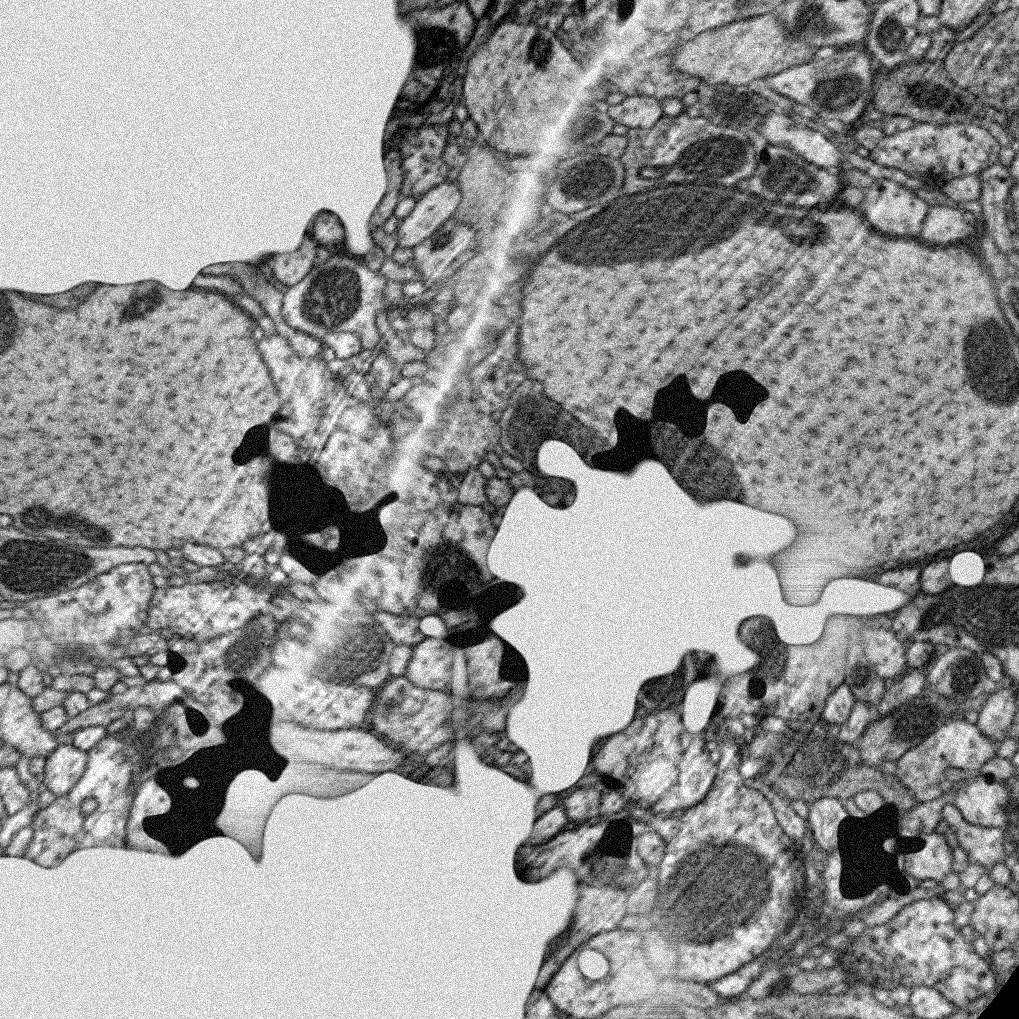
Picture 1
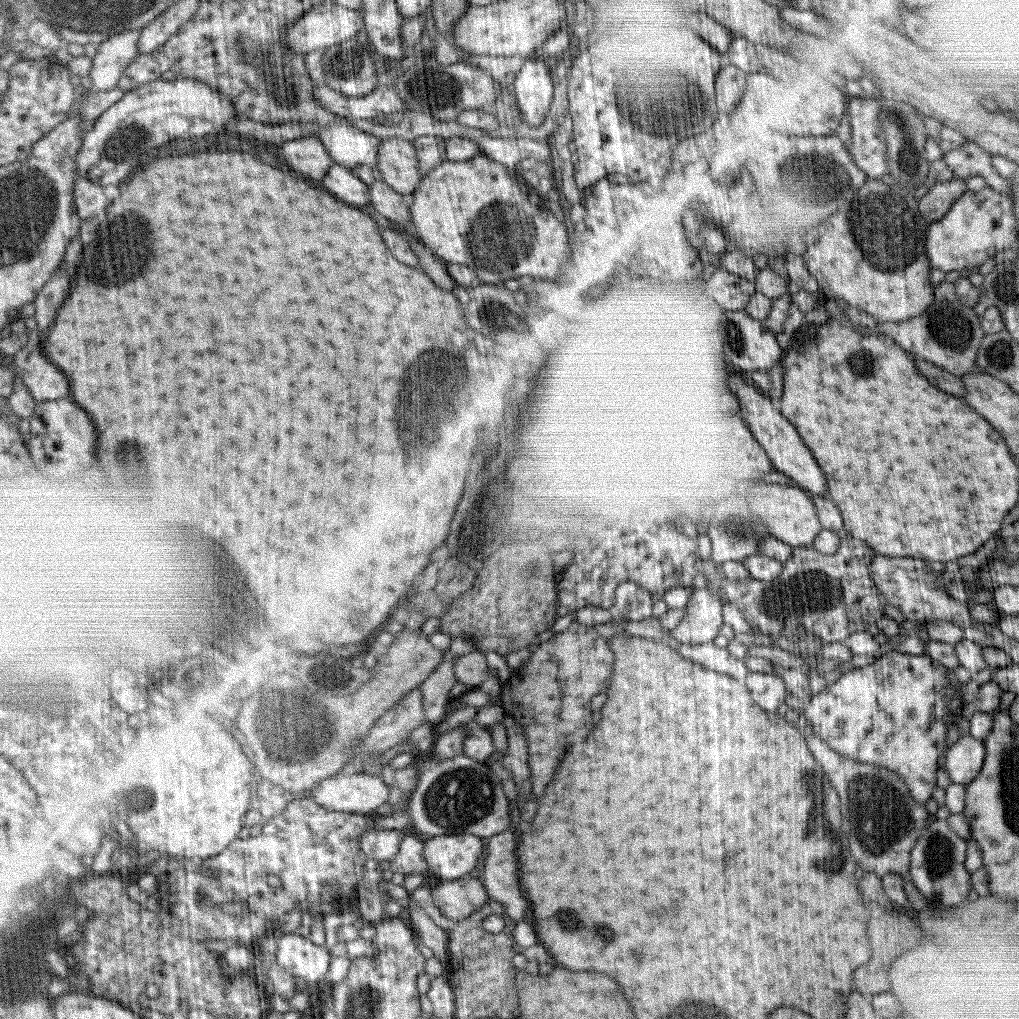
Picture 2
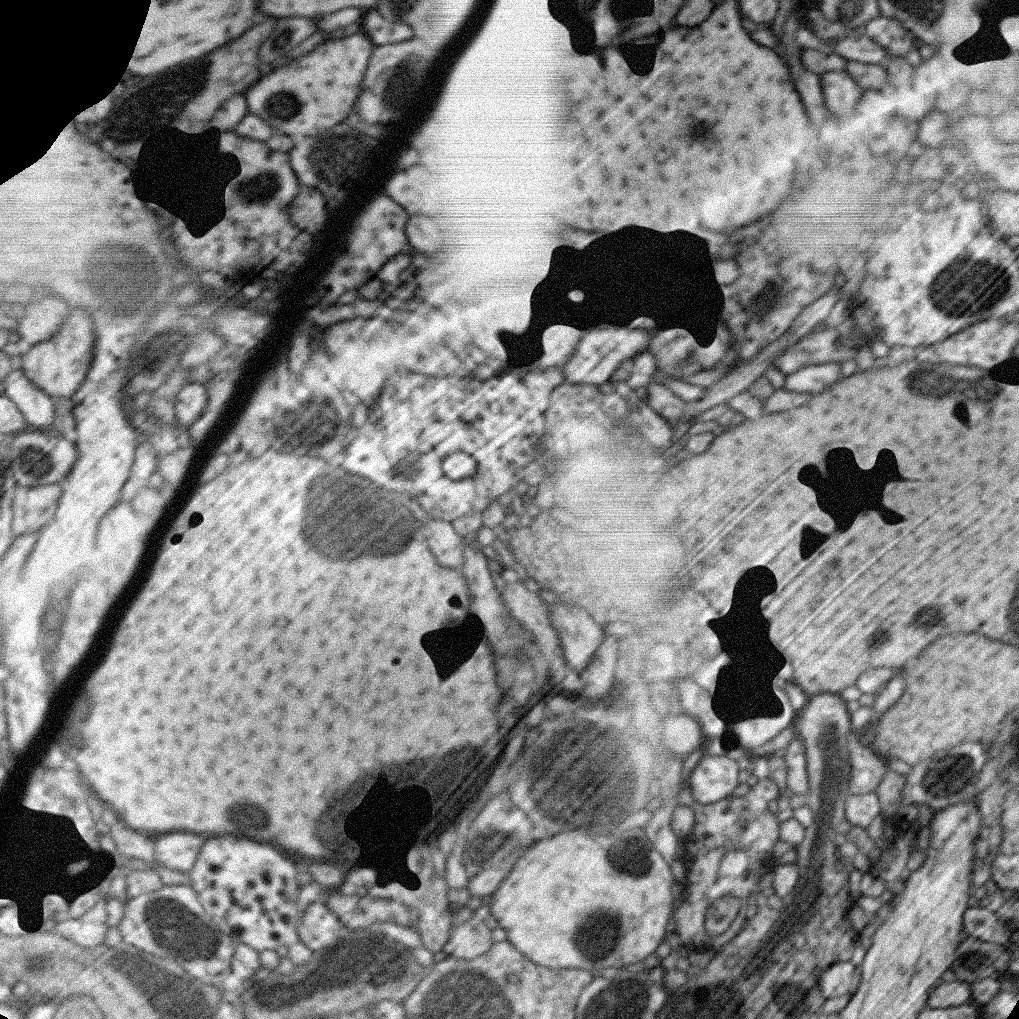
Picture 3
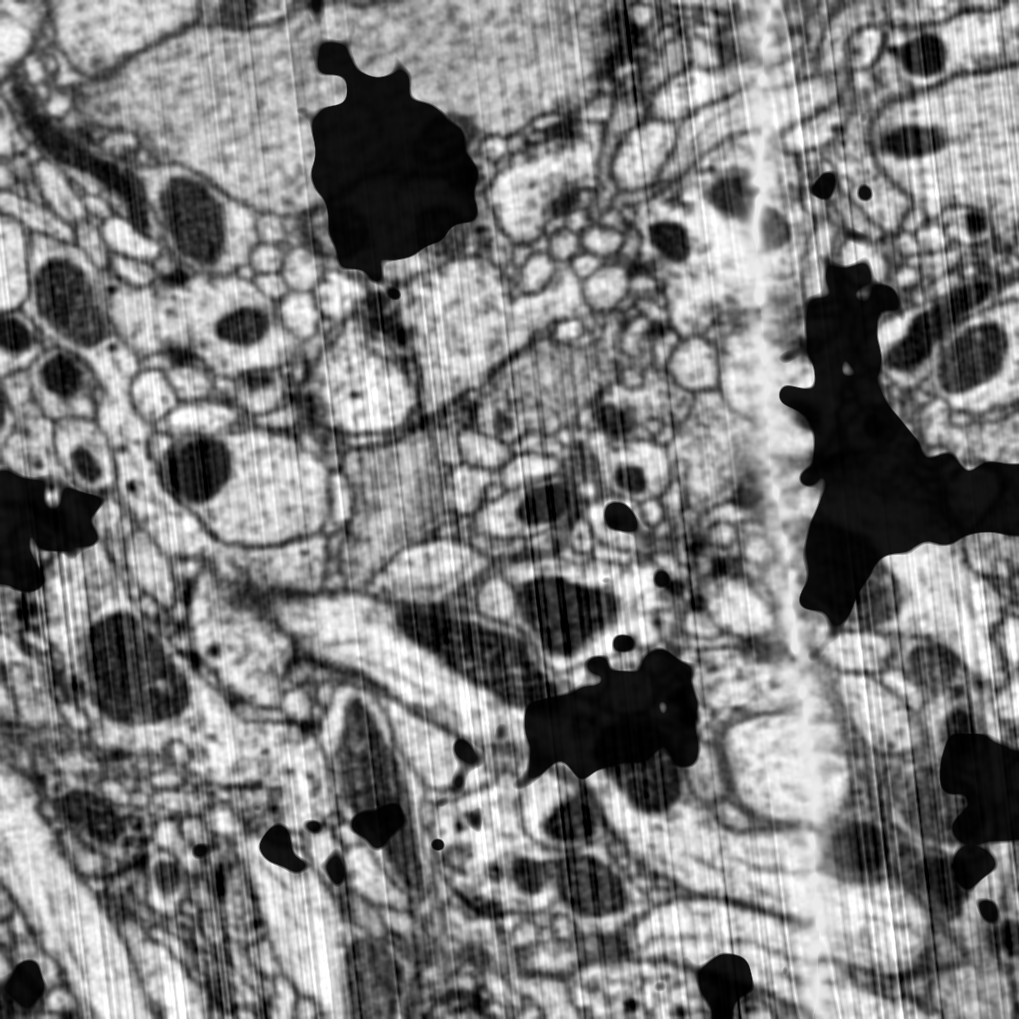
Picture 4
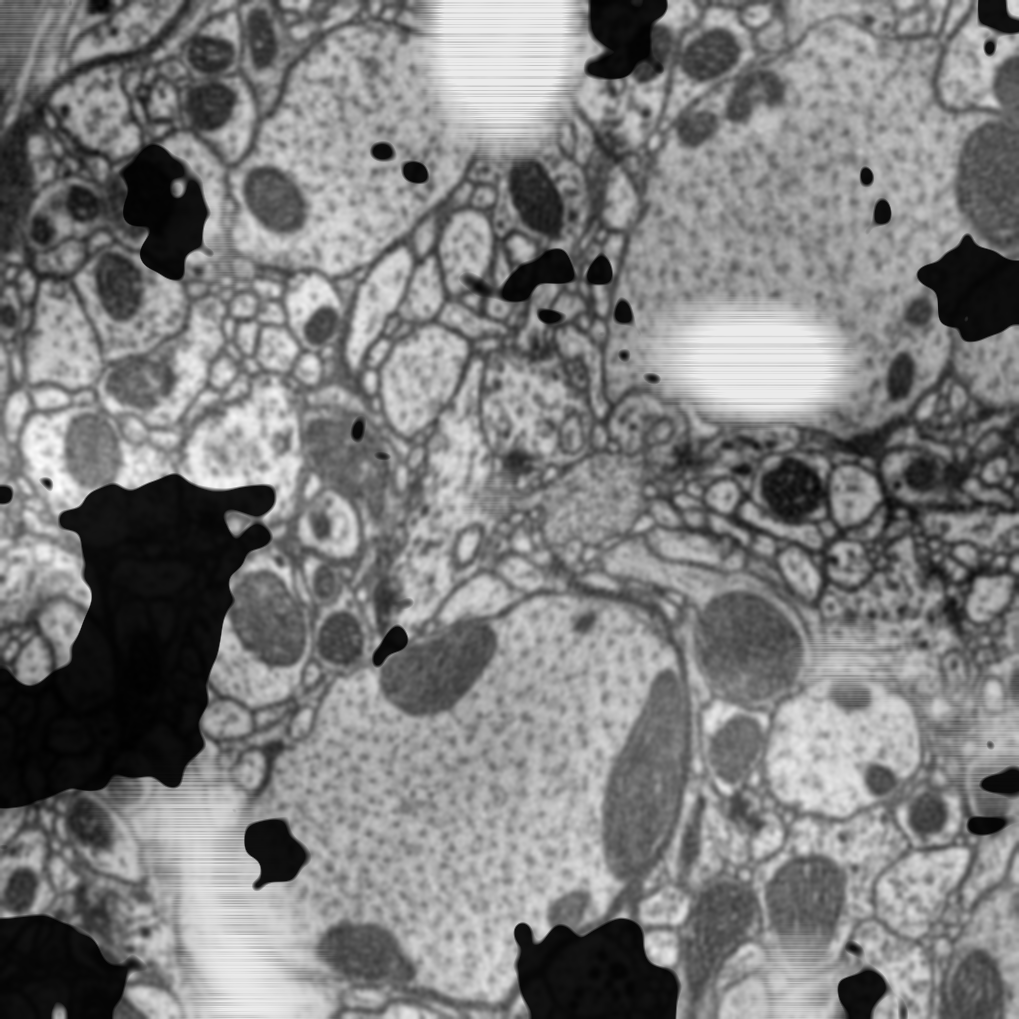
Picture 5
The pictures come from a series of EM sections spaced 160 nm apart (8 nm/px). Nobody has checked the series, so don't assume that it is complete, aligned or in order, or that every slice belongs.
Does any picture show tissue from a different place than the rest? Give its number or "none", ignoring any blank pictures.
4

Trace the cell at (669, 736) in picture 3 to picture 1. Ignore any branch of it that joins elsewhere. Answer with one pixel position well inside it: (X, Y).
(438, 204)

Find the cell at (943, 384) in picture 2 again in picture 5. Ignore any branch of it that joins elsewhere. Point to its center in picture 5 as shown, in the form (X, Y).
(269, 51)

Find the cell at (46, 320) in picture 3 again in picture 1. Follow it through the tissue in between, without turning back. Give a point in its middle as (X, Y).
(929, 856)

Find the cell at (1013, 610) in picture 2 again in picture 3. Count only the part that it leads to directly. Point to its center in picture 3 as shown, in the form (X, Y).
(841, 93)

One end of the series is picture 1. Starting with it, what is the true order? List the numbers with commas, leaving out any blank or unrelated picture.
1, 2, 5, 3

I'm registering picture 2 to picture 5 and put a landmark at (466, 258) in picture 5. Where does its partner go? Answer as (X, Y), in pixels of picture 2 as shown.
(772, 511)

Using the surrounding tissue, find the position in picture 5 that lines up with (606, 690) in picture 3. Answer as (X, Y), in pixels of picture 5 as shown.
(705, 559)

